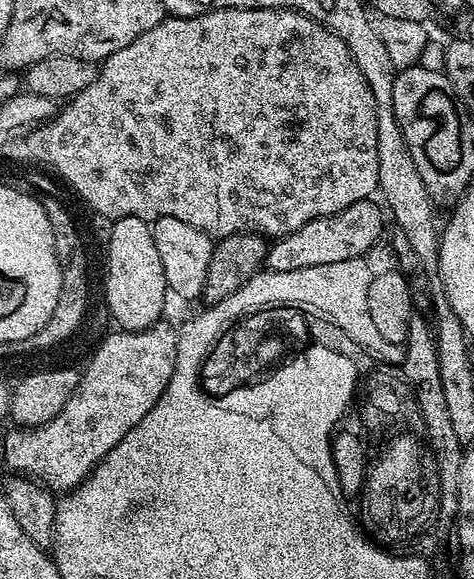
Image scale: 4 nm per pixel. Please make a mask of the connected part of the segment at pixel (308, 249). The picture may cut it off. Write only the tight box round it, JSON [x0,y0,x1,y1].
[264,198,386,272]

